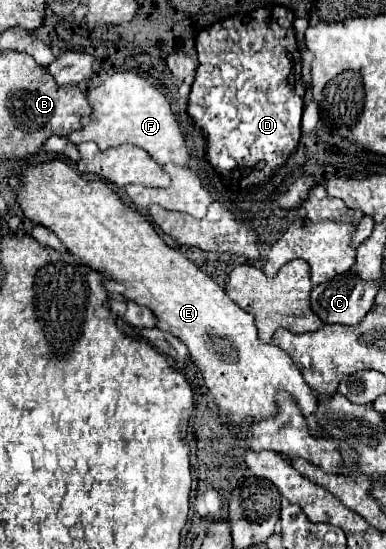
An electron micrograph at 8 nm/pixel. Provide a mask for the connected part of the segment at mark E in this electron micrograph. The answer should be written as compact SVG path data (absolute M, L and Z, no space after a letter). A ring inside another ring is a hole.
M56 159L26 169L22 177L22 187L16 193L22 211L30 221L50 229L70 249L70 253L80 257L88 267L100 271L104 277L124 283L126 287L124 297L136 301L142 307L148 307L156 317L156 327L170 331L188 347L190 359L204 375L206 387L216 401L218 413L226 415L230 423L238 427L248 427L256 421L274 417L278 413L276 395L284 391L294 397L312 435L316 437L326 435L316 419L316 397L308 387L308 383L304 381L300 369L288 357L288 353L284 353L276 345L260 343L256 335L254 317L242 311L238 305L234 305L232 299L226 295L226 291L214 279L204 275L190 259L186 259L180 251L168 247L154 231L150 221L140 211L126 207L122 199L108 187L106 181L86 179L78 171L74 171L68 163Z

